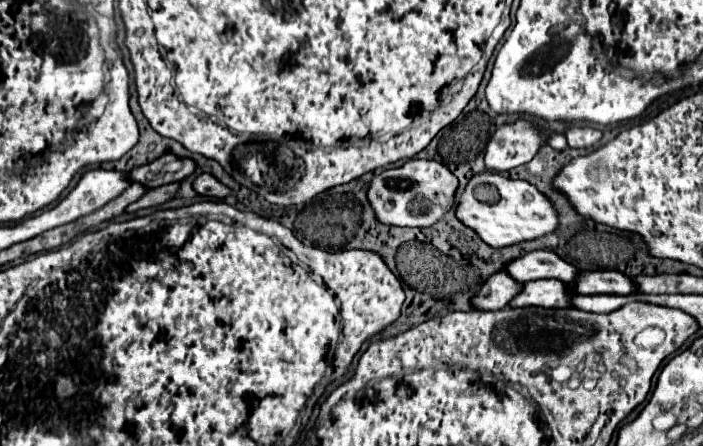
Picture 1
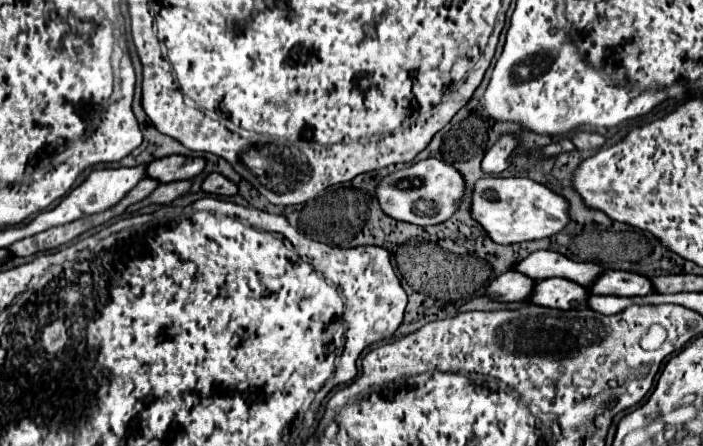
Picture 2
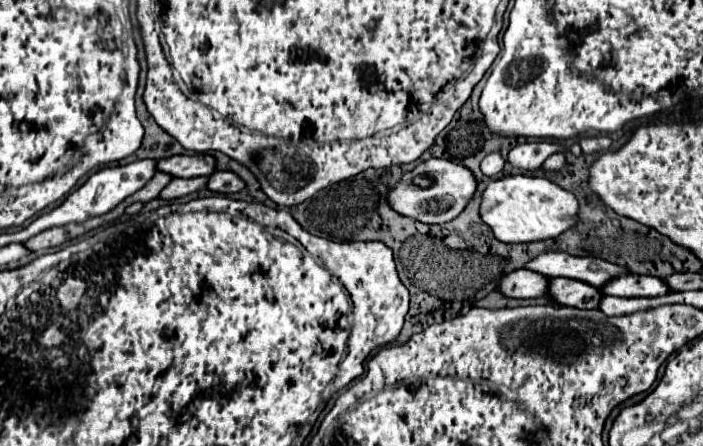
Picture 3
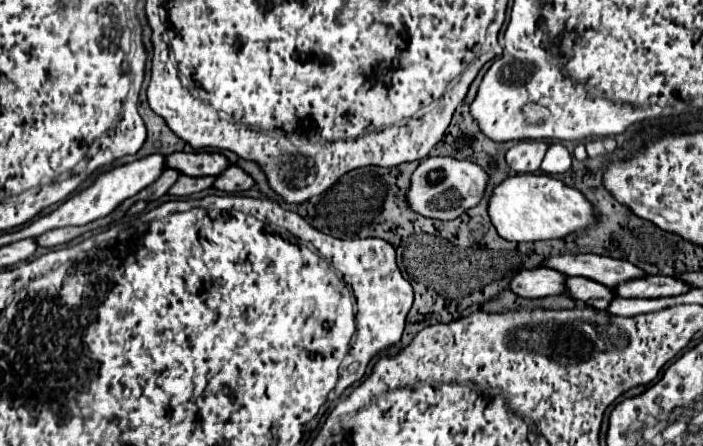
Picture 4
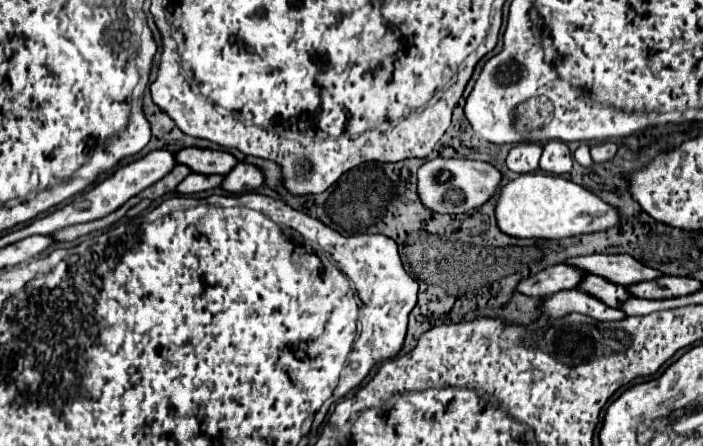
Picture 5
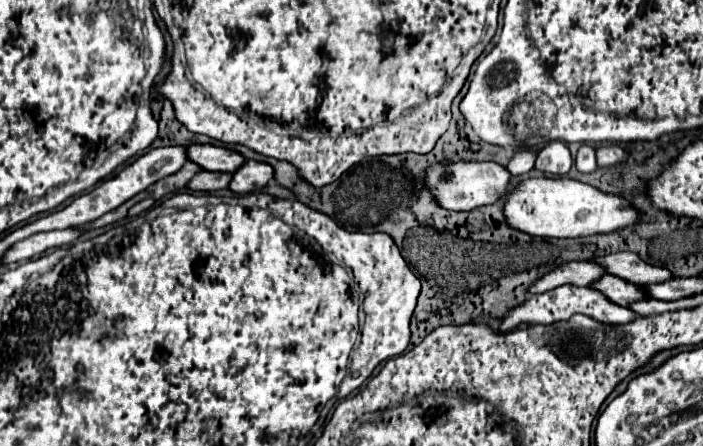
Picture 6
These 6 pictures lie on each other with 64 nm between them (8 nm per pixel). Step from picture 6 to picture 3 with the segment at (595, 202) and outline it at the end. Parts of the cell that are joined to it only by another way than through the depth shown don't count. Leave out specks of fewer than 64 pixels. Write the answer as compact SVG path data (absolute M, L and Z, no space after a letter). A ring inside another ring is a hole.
M522 174L492 180L484 188L480 202L480 218L492 228L494 236L504 244L556 238L576 224L576 212L578 200L574 198L574 194L562 190L546 178Z

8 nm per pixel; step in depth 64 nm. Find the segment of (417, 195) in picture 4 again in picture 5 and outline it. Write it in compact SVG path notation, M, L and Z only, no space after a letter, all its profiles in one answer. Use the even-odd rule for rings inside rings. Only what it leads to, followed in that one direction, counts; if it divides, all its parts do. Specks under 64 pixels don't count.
M434 158L424 162L418 168L418 198L422 206L436 214L464 214L472 208L482 206L492 192L500 186L500 172L486 164L474 160L458 160L458 158Z

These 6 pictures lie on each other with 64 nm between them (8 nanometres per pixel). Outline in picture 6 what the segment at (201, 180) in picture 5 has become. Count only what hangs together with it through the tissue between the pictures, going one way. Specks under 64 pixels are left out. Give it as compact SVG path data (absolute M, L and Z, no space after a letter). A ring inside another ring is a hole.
M200 172L198 176L194 176L190 180L190 184L186 184L186 188L194 190L194 192L214 192L214 190L222 190L228 188L232 174L222 174L222 172Z

